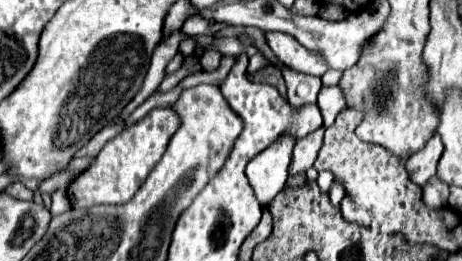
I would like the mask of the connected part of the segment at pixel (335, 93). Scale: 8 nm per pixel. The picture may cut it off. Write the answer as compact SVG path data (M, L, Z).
M324 86L320 90L320 94L318 94L318 108L320 108L322 116L324 116L324 126L326 128L336 120L338 112L344 106L346 106L346 100L344 100L344 94L340 92L338 86Z

